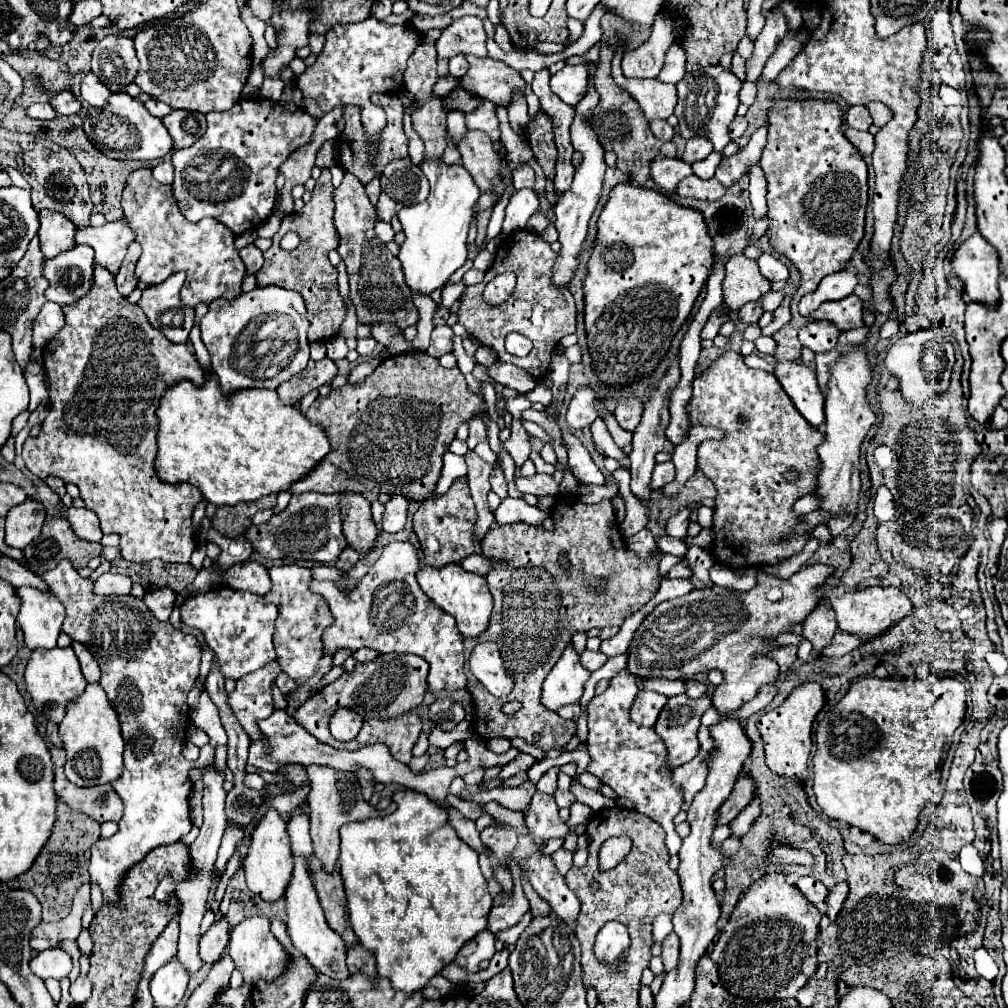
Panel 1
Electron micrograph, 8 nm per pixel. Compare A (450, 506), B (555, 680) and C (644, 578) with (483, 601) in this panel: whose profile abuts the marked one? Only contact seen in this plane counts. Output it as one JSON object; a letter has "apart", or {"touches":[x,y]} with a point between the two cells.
{"A":{"touches":[442,566]},"B":"apart","C":{"touches":[492,604]}}

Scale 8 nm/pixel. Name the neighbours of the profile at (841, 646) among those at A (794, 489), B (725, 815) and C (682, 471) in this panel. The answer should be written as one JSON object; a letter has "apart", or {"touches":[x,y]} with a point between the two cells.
{"A":"apart","B":"apart","C":"apart"}

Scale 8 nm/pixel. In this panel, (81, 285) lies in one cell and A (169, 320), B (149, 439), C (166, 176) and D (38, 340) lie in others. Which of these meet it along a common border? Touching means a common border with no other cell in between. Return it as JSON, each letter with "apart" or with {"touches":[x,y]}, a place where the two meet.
{"A":"apart","B":{"touches":[87,291]},"C":"apart","D":{"touches":[54,302]}}

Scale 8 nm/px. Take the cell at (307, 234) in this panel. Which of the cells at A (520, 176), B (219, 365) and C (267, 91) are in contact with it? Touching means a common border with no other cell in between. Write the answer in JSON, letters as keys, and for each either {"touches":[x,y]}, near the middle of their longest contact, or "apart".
{"A":"apart","B":{"touches":[301,298]},"C":"apart"}

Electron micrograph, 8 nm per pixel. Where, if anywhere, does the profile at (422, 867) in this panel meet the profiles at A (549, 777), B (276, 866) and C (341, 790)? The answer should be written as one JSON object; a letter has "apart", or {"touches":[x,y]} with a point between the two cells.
{"A":"apart","B":"apart","C":{"touches":[353,821]}}

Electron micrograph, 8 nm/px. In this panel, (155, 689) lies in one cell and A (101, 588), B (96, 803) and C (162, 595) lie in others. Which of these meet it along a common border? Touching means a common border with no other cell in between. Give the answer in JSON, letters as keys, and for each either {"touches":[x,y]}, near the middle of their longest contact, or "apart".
{"A":{"touches":[106,595]},"B":{"touches":[119,798]},"C":{"touches":[152,612]}}

